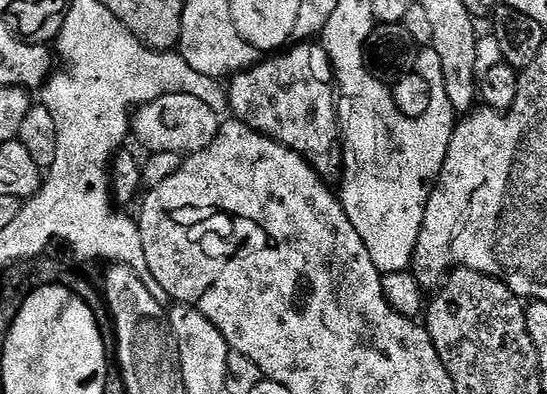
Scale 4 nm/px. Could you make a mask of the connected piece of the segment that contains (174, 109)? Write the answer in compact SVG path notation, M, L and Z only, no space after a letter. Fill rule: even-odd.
M171 94L139 107L131 119L130 130L134 138L145 146L145 151L153 154L174 152L187 156L194 152L202 152L202 148L211 144L218 136L221 125L221 115L214 108L202 104L198 96Z

